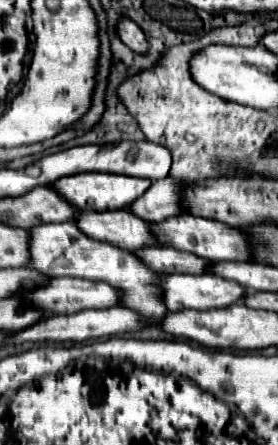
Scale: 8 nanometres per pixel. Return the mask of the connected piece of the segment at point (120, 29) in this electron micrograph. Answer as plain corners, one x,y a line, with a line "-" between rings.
125,16
119,18
119,22
117,22
117,34
119,34
121,42
127,44
133,52
141,54
141,52
147,50
147,40
145,40
141,28
133,20
127,20

